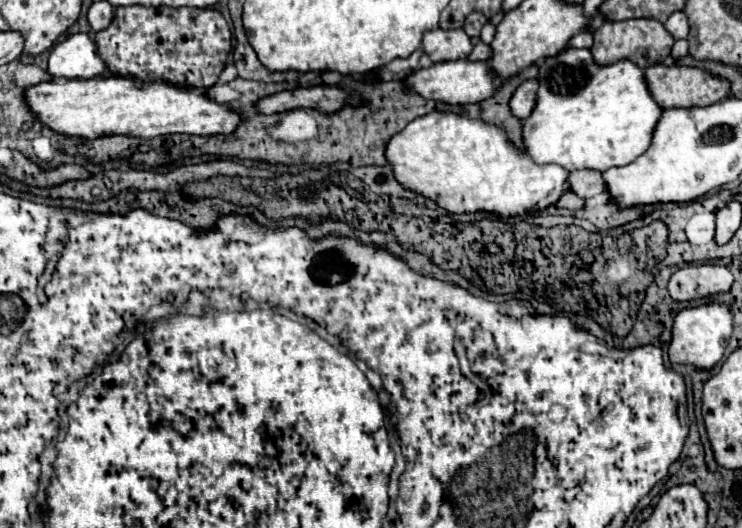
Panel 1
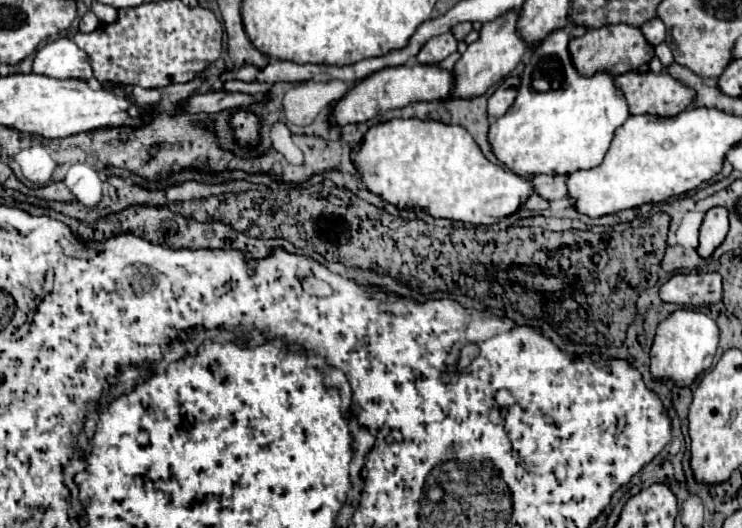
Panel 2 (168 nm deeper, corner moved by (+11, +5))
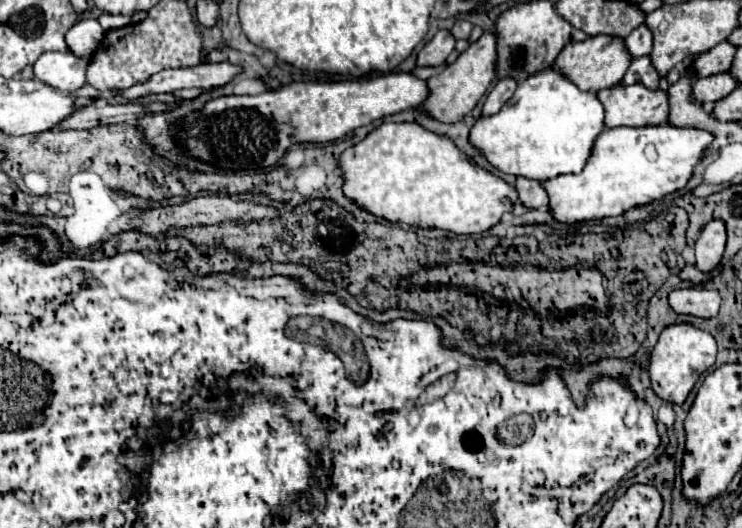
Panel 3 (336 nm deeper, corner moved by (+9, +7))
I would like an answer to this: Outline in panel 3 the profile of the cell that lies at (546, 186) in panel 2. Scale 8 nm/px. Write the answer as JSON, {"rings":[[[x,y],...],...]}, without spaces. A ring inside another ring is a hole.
{"rings":[[[517,177],[515,191],[519,197],[519,203],[523,203],[527,209],[541,209],[547,205],[547,193],[539,181],[529,181],[523,177]]]}

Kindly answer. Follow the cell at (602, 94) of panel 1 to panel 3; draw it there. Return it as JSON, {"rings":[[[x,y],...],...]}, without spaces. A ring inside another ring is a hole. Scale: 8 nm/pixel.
{"rings":[[[547,67],[519,83],[515,95],[491,117],[479,117],[471,127],[471,145],[497,171],[547,181],[563,173],[581,173],[595,137],[603,131],[603,105],[597,95],[583,93],[569,79]]]}

